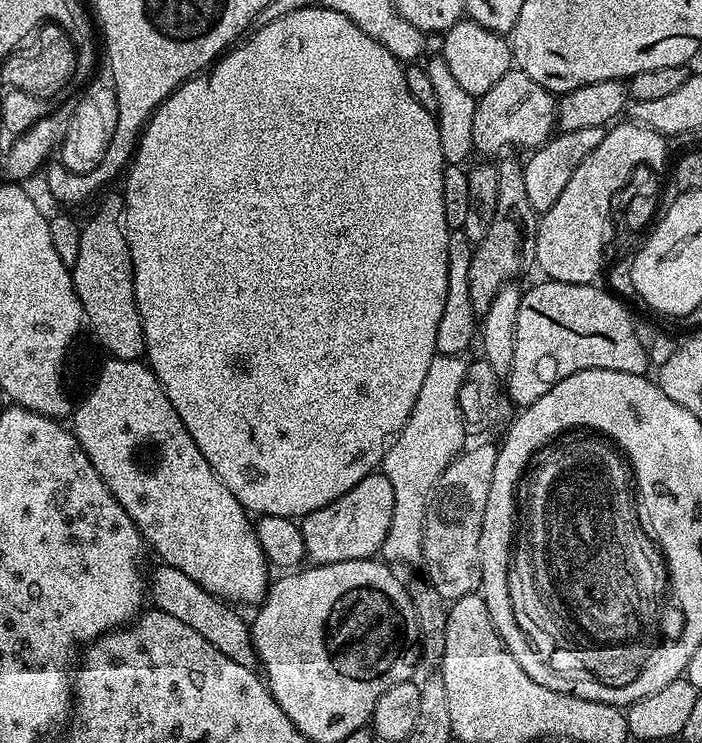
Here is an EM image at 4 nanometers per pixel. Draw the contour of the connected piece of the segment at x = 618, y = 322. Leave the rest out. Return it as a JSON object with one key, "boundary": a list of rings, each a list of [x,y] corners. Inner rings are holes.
{"boundary":[[[545,279],[544,284],[536,284],[525,291],[518,306],[518,322],[514,334],[514,362],[510,362],[506,383],[508,396],[516,406],[533,404],[546,390],[550,390],[562,378],[578,374],[578,370],[618,370],[626,374],[645,375],[650,363],[646,350],[642,350],[637,335],[634,334],[634,316],[624,309],[620,300],[615,300],[608,292],[596,288],[595,283],[567,284]]]}

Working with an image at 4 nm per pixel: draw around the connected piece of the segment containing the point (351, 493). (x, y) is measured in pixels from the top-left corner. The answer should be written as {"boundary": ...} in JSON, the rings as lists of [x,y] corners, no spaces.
{"boundary":[[[383,471],[371,472],[358,486],[346,490],[342,498],[299,521],[306,542],[306,557],[313,565],[375,557],[383,549],[390,518],[394,518],[394,486],[390,486],[390,478],[386,478]]]}

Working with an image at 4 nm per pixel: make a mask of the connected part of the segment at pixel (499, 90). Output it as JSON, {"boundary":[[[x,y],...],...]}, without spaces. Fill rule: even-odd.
{"boundary":[[[513,66],[506,74],[502,74],[502,78],[498,78],[498,82],[494,82],[494,86],[490,86],[490,90],[486,90],[486,94],[479,96],[474,110],[474,149],[480,152],[481,157],[492,158],[495,152],[503,153],[505,150],[516,150],[512,148],[528,148],[527,150],[535,150],[540,148],[547,140],[551,140],[558,128],[558,100],[551,92],[547,92],[542,86],[538,86],[538,82],[534,82],[534,78],[530,78],[530,74],[526,74],[521,68]]]}

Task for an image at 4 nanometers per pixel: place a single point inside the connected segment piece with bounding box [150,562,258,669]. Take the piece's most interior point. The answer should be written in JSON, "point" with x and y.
{"point":[174,593]}

